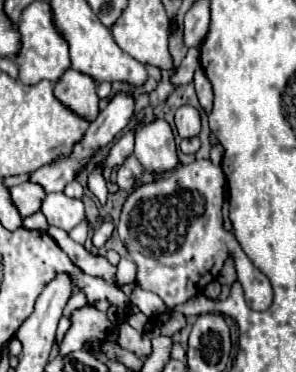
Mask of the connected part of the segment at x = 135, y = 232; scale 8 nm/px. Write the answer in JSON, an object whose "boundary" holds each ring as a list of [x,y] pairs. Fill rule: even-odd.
{"boundary":[[[199,159],[189,165],[179,165],[171,173],[163,173],[163,177],[151,183],[143,183],[141,187],[129,193],[123,205],[117,233],[119,239],[125,243],[129,257],[137,265],[137,285],[141,289],[157,293],[169,307],[185,303],[187,299],[199,295],[213,279],[217,279],[227,255],[233,255],[237,279],[243,285],[247,305],[255,311],[265,311],[271,305],[273,291],[269,279],[245,255],[234,233],[223,229],[223,217],[221,217],[223,183],[225,183],[225,175],[221,167],[213,165],[209,159]]]}

